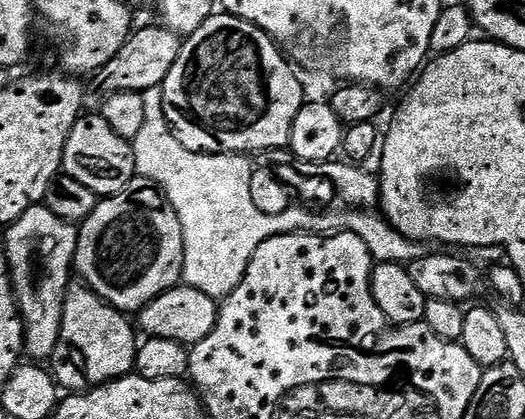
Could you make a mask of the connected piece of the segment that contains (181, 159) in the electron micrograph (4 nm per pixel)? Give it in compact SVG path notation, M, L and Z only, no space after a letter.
M155 87L143 92L143 96L146 117L142 121L142 130L138 132L138 137L131 140L137 176L155 183L164 192L164 198L172 206L182 225L183 282L219 301L225 295L234 293L234 289L242 281L242 277L250 265L250 257L254 257L256 252L255 246L252 245L236 247L236 235L242 234L243 231L253 231L256 237L263 236L265 234L264 226L270 223L269 215L262 213L262 209L254 209L254 201L250 201L250 177L254 170L254 164L248 160L251 158L244 153L205 155L202 151L186 149L186 145L182 145L176 140L166 121L160 88Z

